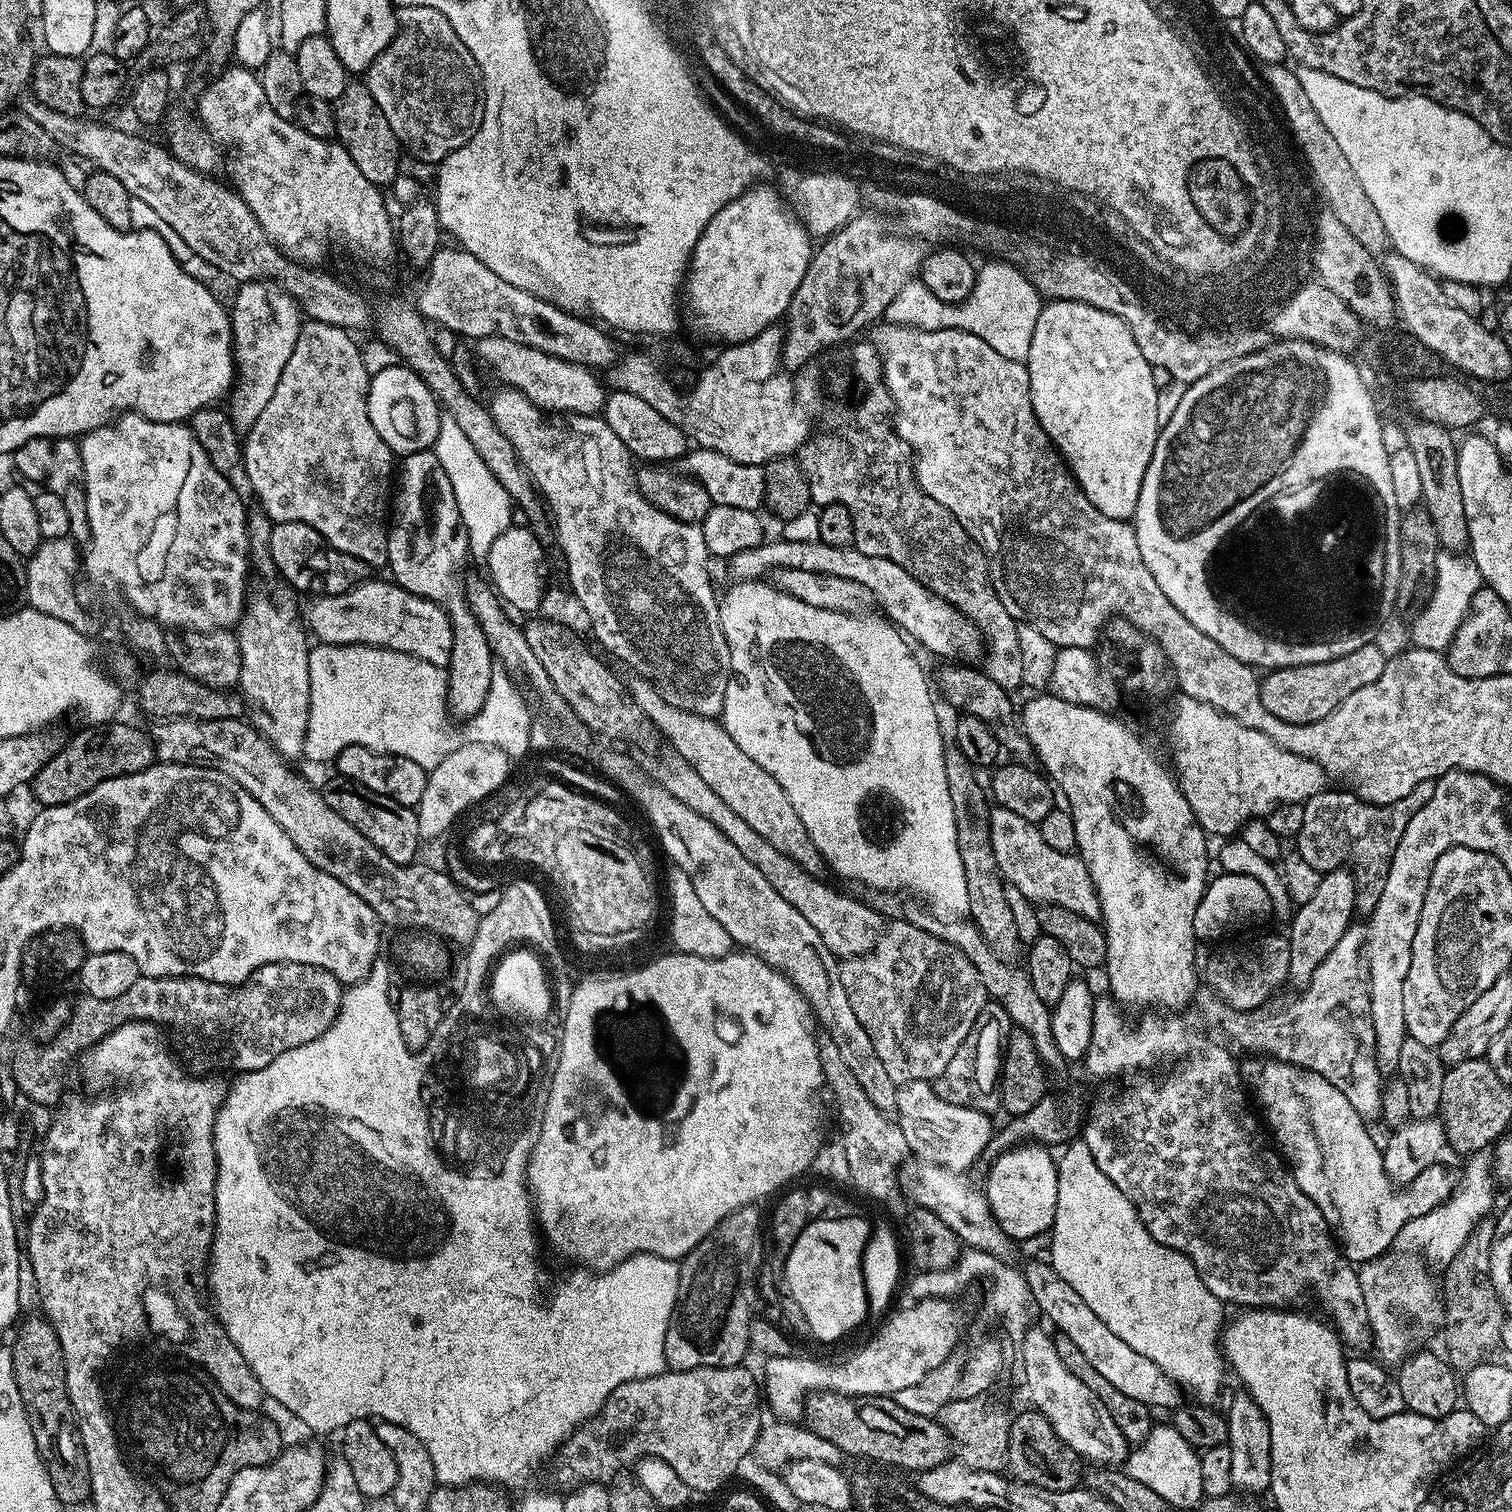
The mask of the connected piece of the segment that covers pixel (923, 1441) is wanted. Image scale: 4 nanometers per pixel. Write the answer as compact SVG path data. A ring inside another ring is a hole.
M813 1392L804 1401L803 1419L811 1432L818 1434L818 1438L826 1438L826 1442L834 1442L845 1457L869 1456L880 1463L877 1465L912 1472L908 1474L919 1474L946 1463L954 1452L953 1442L939 1419L914 1414L914 1410L902 1406L890 1396Z

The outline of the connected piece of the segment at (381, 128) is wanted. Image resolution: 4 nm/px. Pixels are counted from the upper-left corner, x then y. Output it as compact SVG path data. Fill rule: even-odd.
M349 82L341 96L335 100L334 107L336 136L350 154L350 158L354 158L354 166L358 166L358 170L362 170L362 175L377 186L391 185L402 168L400 167L402 145L394 130L390 130L386 114L378 110L378 102L374 102L367 83Z

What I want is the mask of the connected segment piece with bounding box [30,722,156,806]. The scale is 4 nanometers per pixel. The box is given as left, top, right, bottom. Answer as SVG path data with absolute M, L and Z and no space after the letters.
M111 722L106 724L92 724L84 726L84 729L65 746L64 749L53 751L52 756L38 770L38 774L30 782L30 789L36 795L37 805L51 806L53 804L65 804L82 798L98 782L106 782L110 778L118 778L126 774L134 774L138 770L146 770L156 760L156 747L152 745L152 737L147 731L135 728L132 724L118 724Z

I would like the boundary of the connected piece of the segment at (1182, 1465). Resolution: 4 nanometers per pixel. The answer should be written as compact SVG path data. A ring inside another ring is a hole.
M1164 1422L1164 1424L1157 1423L1153 1425L1147 1438L1129 1453L1128 1459L1124 1463L1124 1471L1128 1476L1141 1482L1142 1485L1150 1487L1150 1490L1158 1494L1159 1497L1175 1509L1197 1507L1203 1499L1200 1455L1197 1449L1186 1442L1182 1434L1177 1432L1176 1428L1169 1423Z

